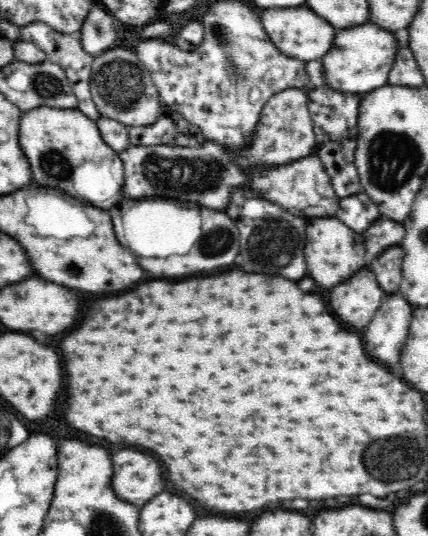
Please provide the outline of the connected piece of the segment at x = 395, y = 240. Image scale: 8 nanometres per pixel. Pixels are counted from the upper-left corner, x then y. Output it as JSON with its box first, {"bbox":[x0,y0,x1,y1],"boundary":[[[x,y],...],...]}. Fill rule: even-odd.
{"bbox":[364,216,404,258],"boundary":[[[380,216],[370,228],[364,232],[364,242],[366,242],[366,250],[372,258],[376,258],[378,254],[382,254],[384,250],[402,244],[404,240],[403,223],[398,224],[398,221],[390,220]]]}

